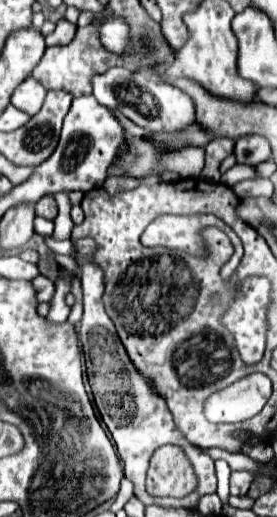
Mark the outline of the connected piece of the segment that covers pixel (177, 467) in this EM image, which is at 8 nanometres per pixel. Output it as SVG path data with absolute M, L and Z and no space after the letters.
M179 446L157 448L147 470L147 492L151 496L183 498L197 488L197 474L193 464Z

